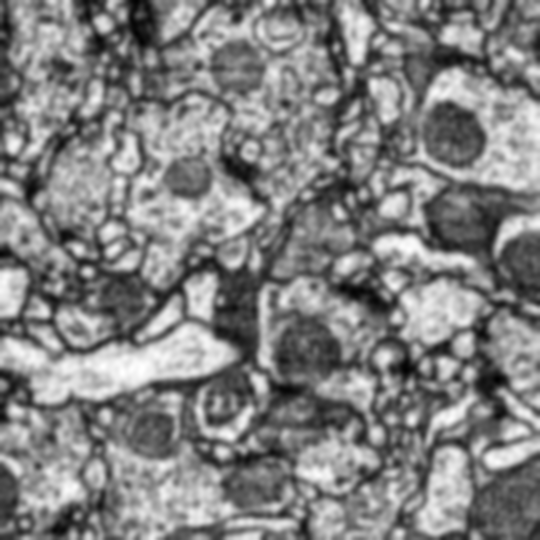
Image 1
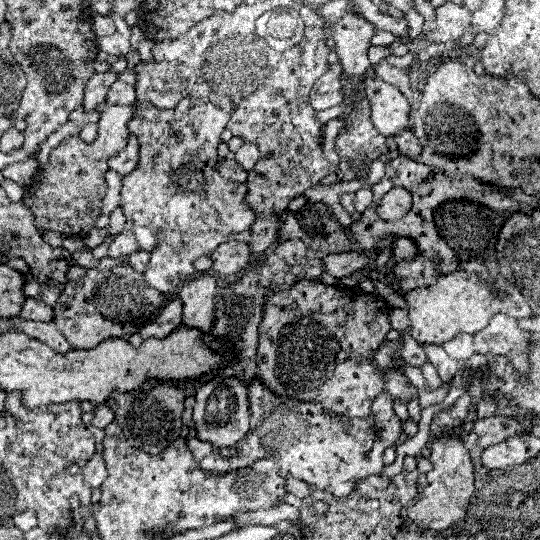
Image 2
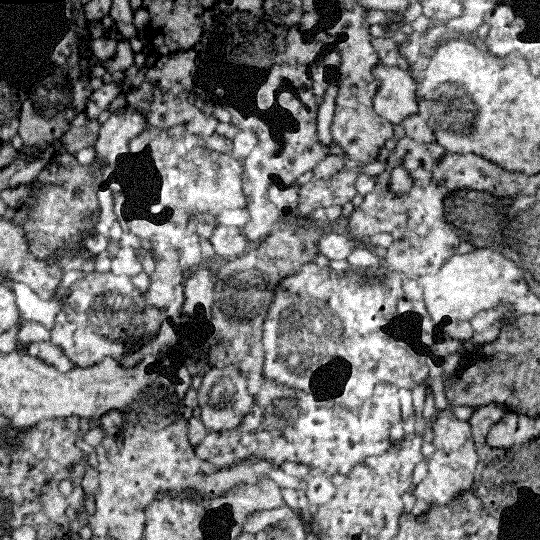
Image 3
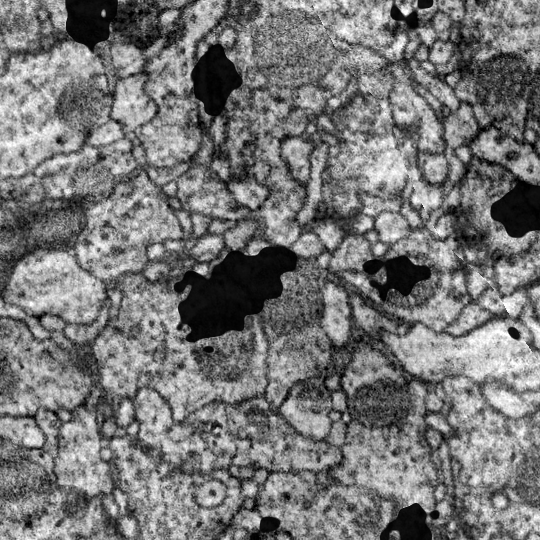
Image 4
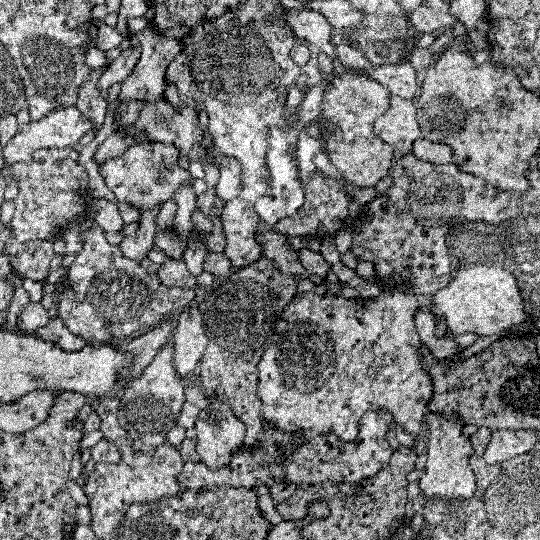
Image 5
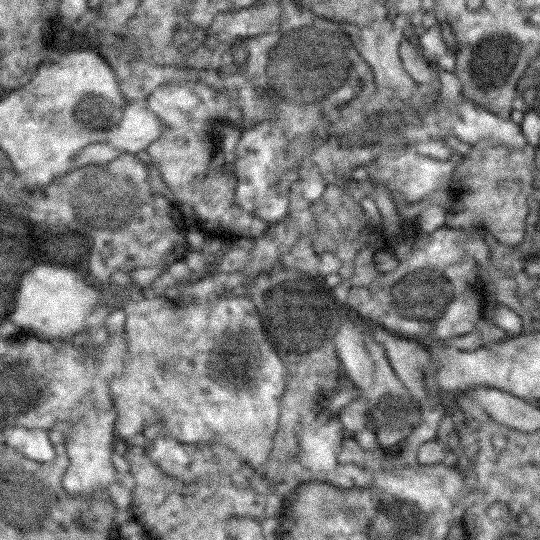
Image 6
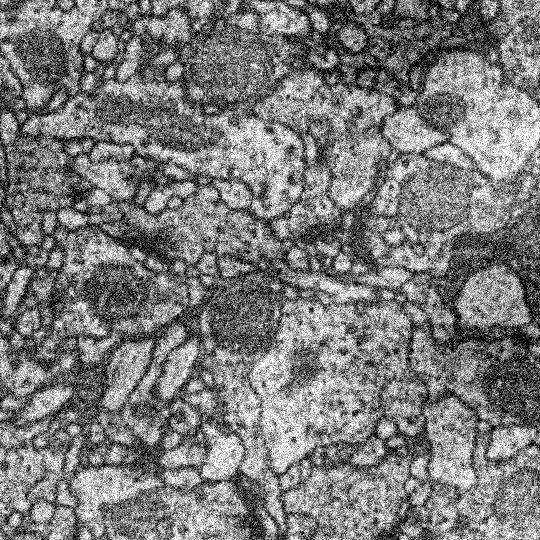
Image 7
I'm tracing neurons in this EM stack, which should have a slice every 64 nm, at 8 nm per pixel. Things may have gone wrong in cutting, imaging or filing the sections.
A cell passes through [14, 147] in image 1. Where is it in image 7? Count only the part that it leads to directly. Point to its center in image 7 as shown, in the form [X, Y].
[9, 127]

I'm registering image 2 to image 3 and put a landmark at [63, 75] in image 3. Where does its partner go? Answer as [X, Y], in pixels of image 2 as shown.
[66, 56]

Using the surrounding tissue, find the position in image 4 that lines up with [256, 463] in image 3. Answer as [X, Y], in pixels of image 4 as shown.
[274, 466]

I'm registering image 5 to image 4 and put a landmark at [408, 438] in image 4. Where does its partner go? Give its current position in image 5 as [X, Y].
[119, 454]

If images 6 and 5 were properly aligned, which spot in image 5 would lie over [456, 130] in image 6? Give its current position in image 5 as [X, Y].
[83, 130]

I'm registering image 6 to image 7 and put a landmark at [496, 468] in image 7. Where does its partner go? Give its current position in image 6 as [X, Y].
[43, 468]

